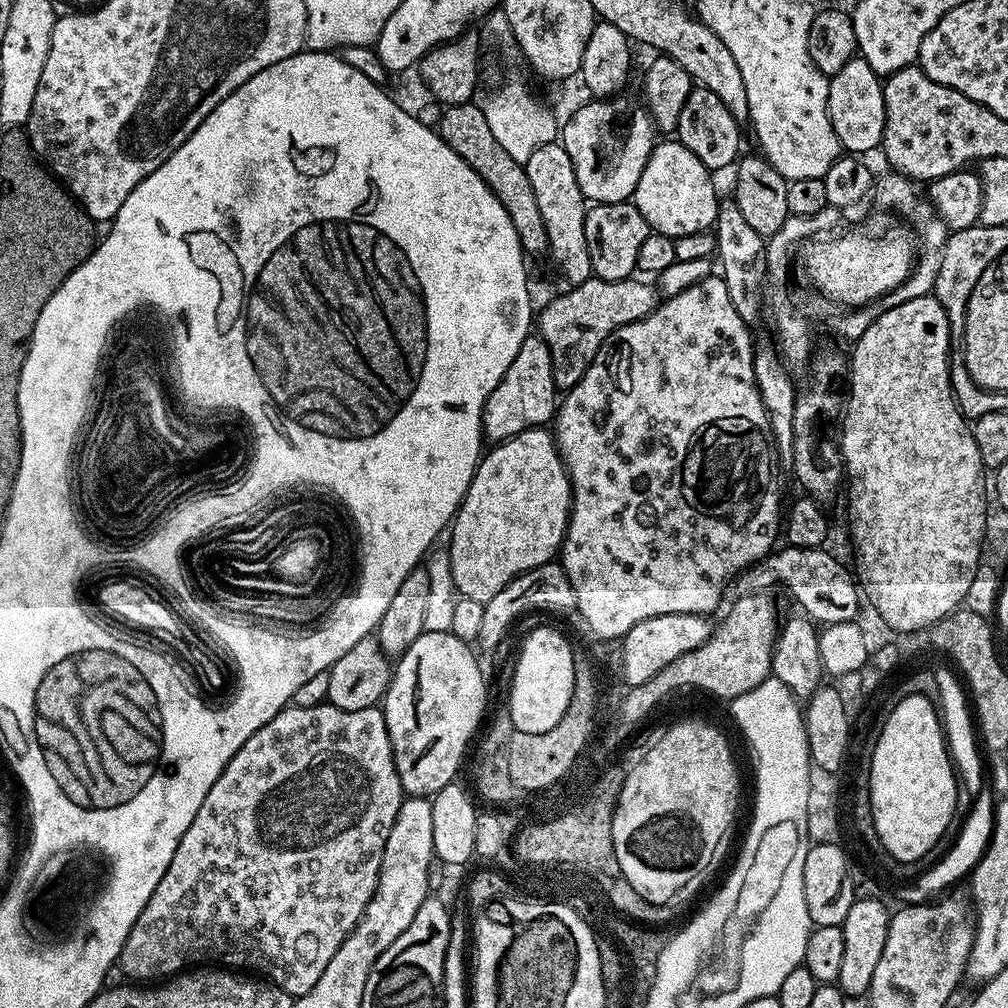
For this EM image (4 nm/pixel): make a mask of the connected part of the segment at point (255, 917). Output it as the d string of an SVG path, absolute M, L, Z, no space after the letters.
M325 702L309 708L289 706L282 709L274 718L270 718L270 722L266 722L266 726L254 730L254 734L246 738L222 774L218 774L218 782L210 786L210 794L202 798L202 806L198 806L198 814L194 814L194 822L190 822L186 834L182 834L182 842L178 842L178 850L174 850L174 858L170 858L170 866L166 874L162 874L158 890L150 894L150 902L146 902L142 914L138 914L138 922L134 922L134 930L130 930L126 946L122 946L118 963L127 979L132 982L152 982L155 981L152 980L155 976L171 978L189 966L204 966L215 962L232 970L259 974L293 998L306 995L314 982L322 978L322 970L330 966L334 950L342 946L344 939L354 930L358 918L362 918L378 884L386 838L390 838L394 818L398 818L400 804L405 798L406 793L400 785L394 762L390 734L386 730L386 718L379 707L338 710L338 706Z

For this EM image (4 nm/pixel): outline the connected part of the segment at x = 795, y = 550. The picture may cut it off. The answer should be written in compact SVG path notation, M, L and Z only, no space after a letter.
M788 544L782 550L775 549L741 571L732 587L737 597L758 596L765 595L766 590L778 582L788 588L800 604L799 609L815 623L827 626L857 617L860 591L855 577L845 563L831 559L826 548L800 548Z

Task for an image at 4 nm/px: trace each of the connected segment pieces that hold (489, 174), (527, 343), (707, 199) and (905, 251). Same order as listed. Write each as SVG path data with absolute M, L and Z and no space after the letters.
M466 102L462 105L447 106L442 112L440 124L438 123L440 137L482 177L502 202L503 208L514 223L514 228L518 231L519 242L525 253L529 257L545 255L548 252L548 235L529 175L526 174L524 166L516 162L499 145L497 138L491 133L490 126L486 123L483 107L474 102Z
M530 334L522 342L510 370L494 386L484 407L484 435L492 442L509 440L527 428L543 428L555 417L558 389L554 382L554 366L546 342L538 334Z
M672 138L665 140L668 140L665 144L660 142L653 147L642 170L642 178L638 178L638 186L632 191L631 203L636 205L642 218L646 218L653 232L675 238L709 231L716 223L716 212L720 208L713 173L698 162L685 144Z
M884 232L884 236L848 236L848 240L824 244L824 248L816 244L816 248L804 252L804 264L808 264L812 280L816 280L828 296L840 296L840 300L850 300L848 304L860 304L860 300L868 300L868 296L892 288L892 284L908 272L908 256L912 256L908 236L904 236L904 232Z

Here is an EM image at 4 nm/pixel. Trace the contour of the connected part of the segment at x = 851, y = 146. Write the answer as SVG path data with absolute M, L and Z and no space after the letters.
M853 56L850 62L846 62L846 66L842 66L842 70L838 70L838 74L829 79L828 117L845 153L861 154L883 145L886 122L884 85L881 77L876 76L874 70L870 70L863 56Z

